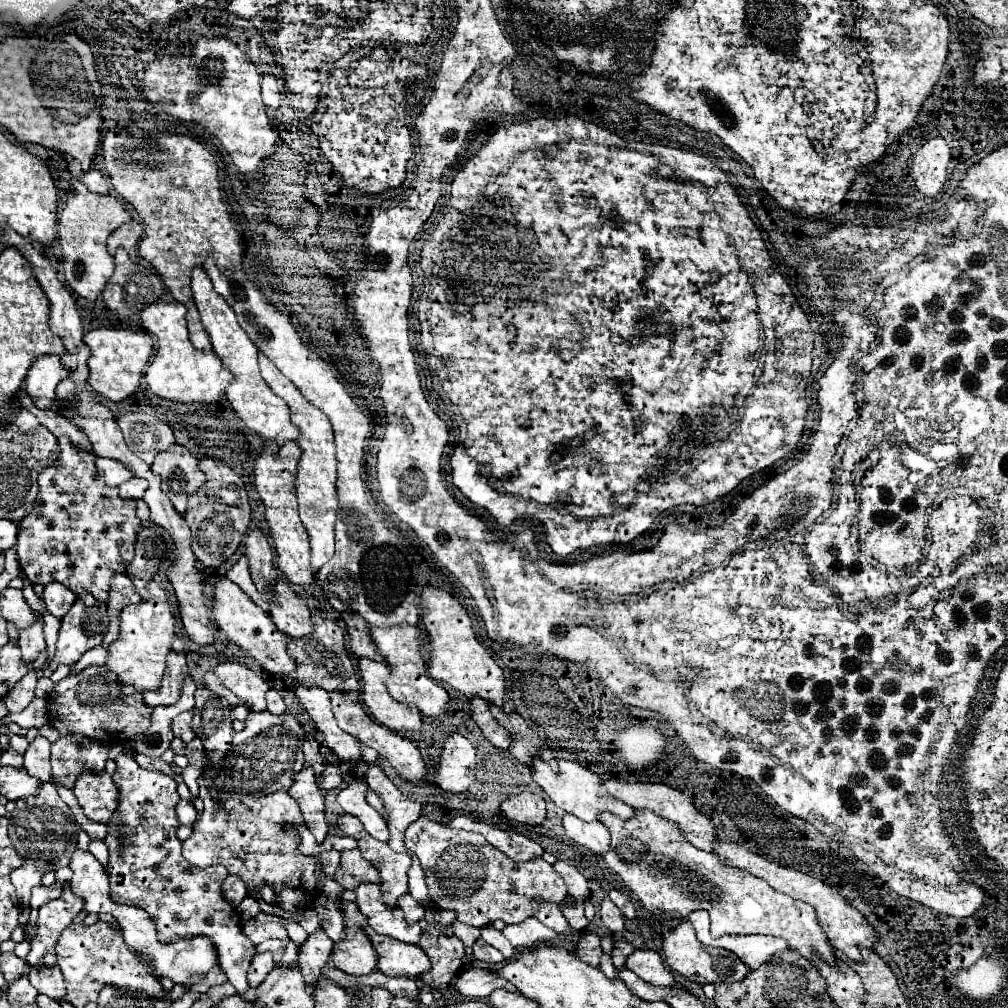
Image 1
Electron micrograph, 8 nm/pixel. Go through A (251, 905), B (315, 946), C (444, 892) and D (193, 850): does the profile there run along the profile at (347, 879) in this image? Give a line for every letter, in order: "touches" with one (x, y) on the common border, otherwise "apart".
A: apart
B: apart
C: apart
D: touches (339, 864)

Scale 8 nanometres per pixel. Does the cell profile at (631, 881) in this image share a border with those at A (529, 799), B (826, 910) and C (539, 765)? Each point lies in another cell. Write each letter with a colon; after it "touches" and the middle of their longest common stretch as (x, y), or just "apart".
A: apart
B: touches (782, 893)
C: touches (617, 816)

